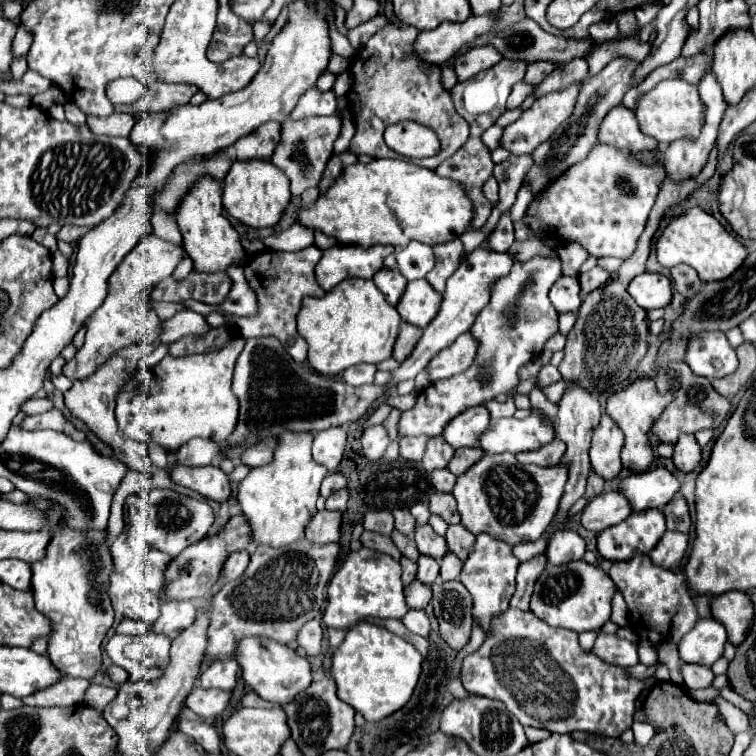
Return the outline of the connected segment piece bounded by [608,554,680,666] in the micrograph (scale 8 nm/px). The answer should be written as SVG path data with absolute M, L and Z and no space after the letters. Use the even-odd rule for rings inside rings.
M636 554L630 560L614 562L608 576L614 580L614 584L622 590L624 600L630 610L632 624L638 626L640 632L640 646L638 646L638 656L644 666L654 666L658 662L656 658L656 646L664 640L664 636L670 630L672 616L678 612L678 592L676 592L676 576L672 570L664 570L660 566L654 566L652 560L646 554Z

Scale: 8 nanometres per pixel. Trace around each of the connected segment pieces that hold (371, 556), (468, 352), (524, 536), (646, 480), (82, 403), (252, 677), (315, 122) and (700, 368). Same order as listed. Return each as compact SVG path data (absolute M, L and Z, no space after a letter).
M360 548L356 552L348 552L338 566L336 574L328 584L328 606L324 610L324 624L340 630L350 628L354 622L372 616L372 618L402 618L408 612L402 594L400 580L400 562L390 558L388 554L380 554L370 548Z
M464 332L460 338L456 338L452 346L444 348L436 358L430 360L428 364L430 380L436 382L450 378L454 374L462 374L464 370L468 370L468 366L472 366L476 350L478 350L476 338L472 338L470 332Z
M486 454L474 466L470 466L462 476L458 476L452 496L458 502L458 512L462 516L462 524L472 532L488 532L490 536L516 546L520 542L534 542L538 540L544 530L550 526L558 512L558 502L564 494L564 486L568 480L568 464L556 466L534 466L534 464L520 464L514 454Z
M650 468L648 472L628 474L618 484L618 492L628 498L632 512L648 508L662 510L674 498L678 488L678 480L666 468Z
M146 342L122 348L99 367L90 378L74 382L72 388L64 394L64 404L72 412L72 416L76 416L78 420L82 420L88 426L88 430L94 432L102 442L106 442L114 452L122 452L124 450L124 438L118 432L118 426L116 426L116 420L114 420L114 404L116 404L114 398L116 398L118 390L122 388L122 384L130 376L134 376L134 368L138 366L140 350L144 346L146 346Z
M246 638L238 648L238 662L246 684L260 694L260 698L274 704L288 704L300 690L306 690L312 684L312 668L308 658L298 656L284 644L272 642L268 638Z
M310 116L304 120L286 120L282 124L282 140L272 154L272 164L276 164L290 180L290 192L302 194L310 186L318 186L326 162L332 156L332 144L340 134L338 116Z
M704 332L700 338L688 342L688 354L684 362L696 376L708 380L724 378L738 368L738 358L734 348L728 344L724 332Z

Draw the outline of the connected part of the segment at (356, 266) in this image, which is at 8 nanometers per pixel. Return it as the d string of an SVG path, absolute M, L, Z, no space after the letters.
M336 244L324 250L316 264L316 280L328 292L346 278L372 278L382 268L382 260L392 252L396 252L394 246L372 246L364 250L360 246Z

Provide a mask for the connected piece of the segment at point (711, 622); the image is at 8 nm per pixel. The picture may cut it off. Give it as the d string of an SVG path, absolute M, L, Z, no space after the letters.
M702 618L696 626L680 640L678 652L680 658L688 664L712 666L724 654L726 630L714 618Z

